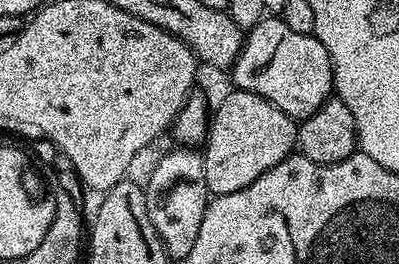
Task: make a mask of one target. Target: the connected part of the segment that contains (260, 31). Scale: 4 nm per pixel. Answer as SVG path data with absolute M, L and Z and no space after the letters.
M267 16L262 18L257 25L245 35L240 56L232 67L234 74L234 86L240 90L250 90L253 94L259 94L264 100L276 104L280 112L284 112L289 118L301 120L312 116L324 103L329 102L334 89L334 65L328 56L328 48L320 44L320 40L313 34L301 34L292 32L288 24L284 24L281 17Z

